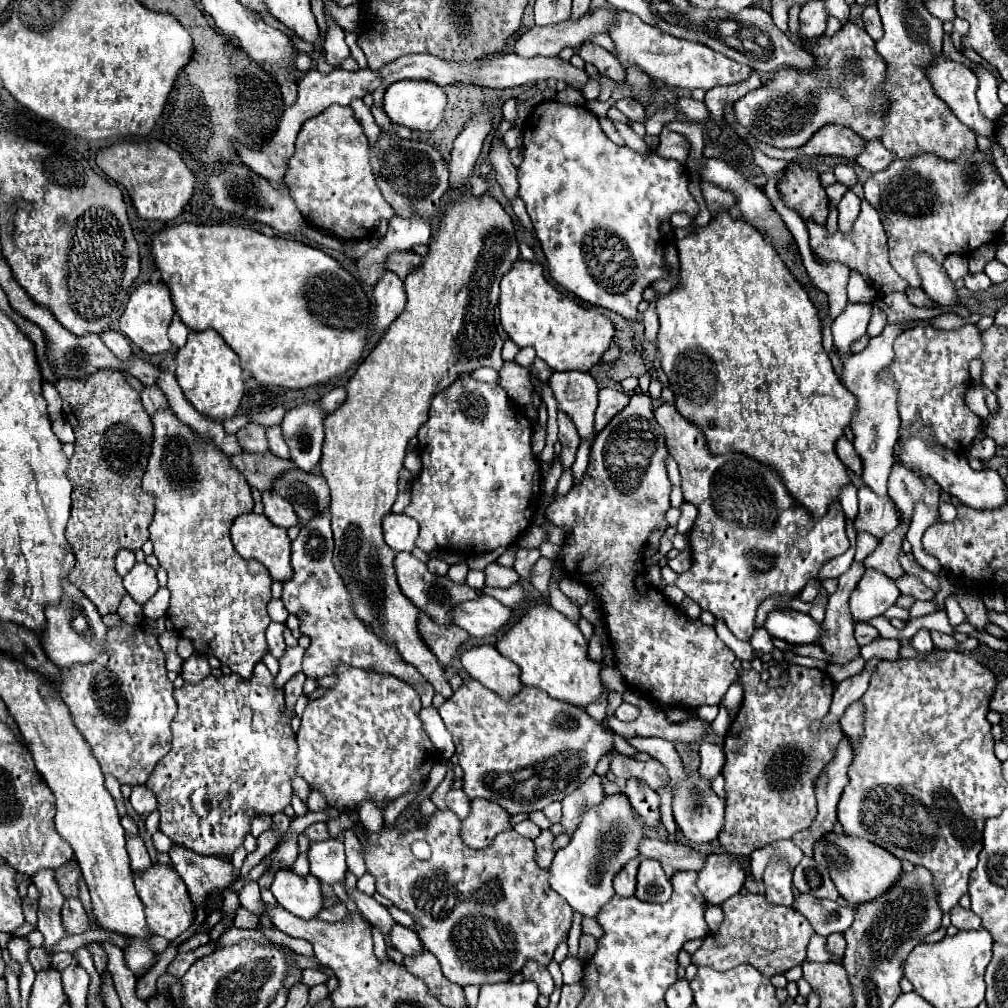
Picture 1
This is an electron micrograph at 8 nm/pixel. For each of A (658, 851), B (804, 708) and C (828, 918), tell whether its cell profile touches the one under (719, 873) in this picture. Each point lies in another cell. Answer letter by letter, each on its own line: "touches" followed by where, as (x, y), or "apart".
A: touches (704, 864)
B: touches (731, 854)
C: apart

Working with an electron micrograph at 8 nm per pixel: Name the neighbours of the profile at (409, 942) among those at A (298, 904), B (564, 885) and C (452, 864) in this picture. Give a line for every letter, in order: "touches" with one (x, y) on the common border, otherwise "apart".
A: apart
B: apart
C: touches (419, 938)

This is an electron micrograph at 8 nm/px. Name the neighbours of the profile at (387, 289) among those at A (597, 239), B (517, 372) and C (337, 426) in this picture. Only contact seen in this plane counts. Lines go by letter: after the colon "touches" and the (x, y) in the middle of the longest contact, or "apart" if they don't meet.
A: apart
B: apart
C: touches (401, 311)

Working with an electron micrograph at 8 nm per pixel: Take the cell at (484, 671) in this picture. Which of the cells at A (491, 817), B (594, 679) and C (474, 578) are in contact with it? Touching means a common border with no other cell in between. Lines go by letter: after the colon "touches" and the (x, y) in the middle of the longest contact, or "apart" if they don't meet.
A: apart
B: touches (512, 661)
C: apart

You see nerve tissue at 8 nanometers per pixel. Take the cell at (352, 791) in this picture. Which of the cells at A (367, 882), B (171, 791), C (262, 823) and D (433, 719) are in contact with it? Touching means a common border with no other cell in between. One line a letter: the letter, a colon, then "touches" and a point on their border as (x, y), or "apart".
A: apart
B: touches (296, 753)
C: apart
D: touches (428, 735)

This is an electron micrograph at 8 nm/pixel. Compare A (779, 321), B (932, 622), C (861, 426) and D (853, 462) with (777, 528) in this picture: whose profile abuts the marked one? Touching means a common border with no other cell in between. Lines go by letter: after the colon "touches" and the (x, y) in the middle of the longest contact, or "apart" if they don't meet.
A: touches (754, 459)
B: apart
C: apart
D: apart

